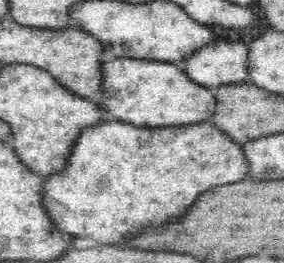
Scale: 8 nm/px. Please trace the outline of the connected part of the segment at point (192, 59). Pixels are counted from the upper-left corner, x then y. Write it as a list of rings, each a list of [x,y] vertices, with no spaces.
[[[207,42],[178,63],[187,78],[210,90],[246,81],[248,42]]]

